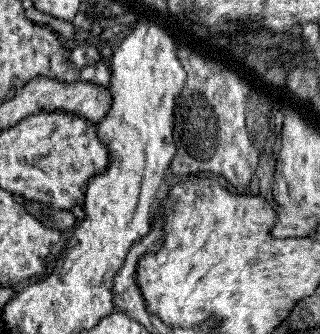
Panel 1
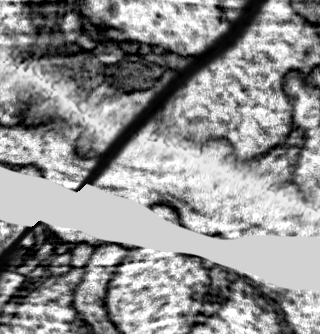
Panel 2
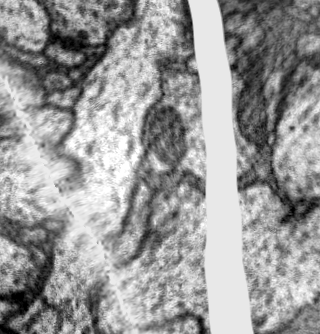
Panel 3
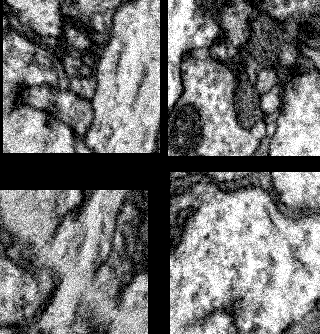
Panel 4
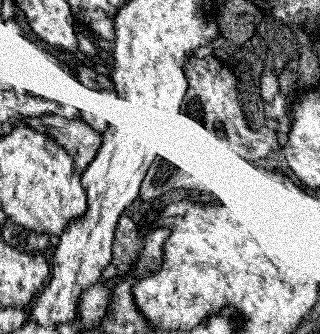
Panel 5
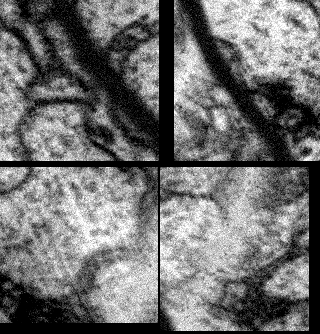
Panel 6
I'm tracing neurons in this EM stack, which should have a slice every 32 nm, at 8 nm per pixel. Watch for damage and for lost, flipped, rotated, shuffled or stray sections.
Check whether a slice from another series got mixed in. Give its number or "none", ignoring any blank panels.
none

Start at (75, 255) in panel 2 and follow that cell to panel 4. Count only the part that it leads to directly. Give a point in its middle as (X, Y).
(85, 88)

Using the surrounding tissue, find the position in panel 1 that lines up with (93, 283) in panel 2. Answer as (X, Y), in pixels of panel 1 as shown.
(62, 97)

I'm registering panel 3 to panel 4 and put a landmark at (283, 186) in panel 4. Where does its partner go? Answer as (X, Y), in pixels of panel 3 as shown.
(286, 175)

